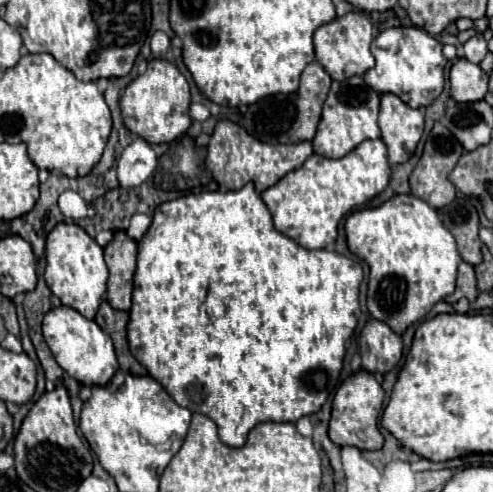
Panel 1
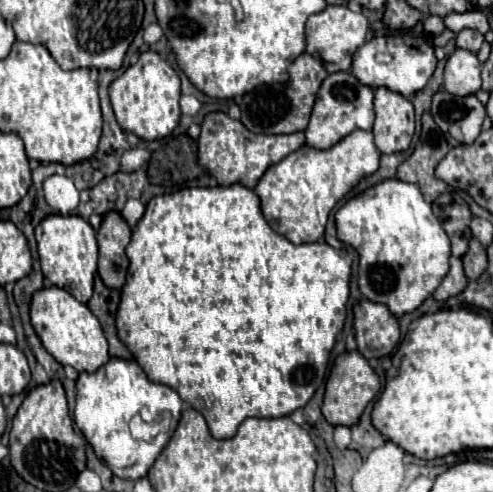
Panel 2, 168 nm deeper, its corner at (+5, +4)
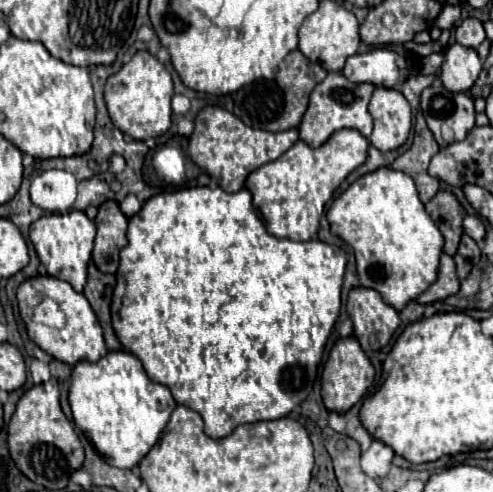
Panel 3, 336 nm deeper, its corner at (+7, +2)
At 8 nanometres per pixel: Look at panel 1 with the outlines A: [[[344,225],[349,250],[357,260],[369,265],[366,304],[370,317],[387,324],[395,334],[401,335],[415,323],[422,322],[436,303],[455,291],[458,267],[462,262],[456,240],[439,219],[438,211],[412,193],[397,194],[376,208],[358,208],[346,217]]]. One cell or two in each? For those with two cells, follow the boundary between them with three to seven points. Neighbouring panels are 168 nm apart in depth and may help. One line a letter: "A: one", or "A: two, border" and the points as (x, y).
A: one

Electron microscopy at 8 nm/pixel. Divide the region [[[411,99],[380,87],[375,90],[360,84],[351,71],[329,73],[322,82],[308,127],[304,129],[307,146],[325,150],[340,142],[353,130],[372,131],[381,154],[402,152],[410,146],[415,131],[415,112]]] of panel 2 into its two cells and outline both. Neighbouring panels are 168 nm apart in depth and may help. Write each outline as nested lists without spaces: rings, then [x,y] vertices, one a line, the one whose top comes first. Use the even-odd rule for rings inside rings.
[[[351,71],[329,73],[318,90],[308,127],[304,129],[307,146],[325,150],[340,142],[353,130],[371,131],[376,119],[374,93],[369,86],[360,84]]]
[[[384,87],[374,91],[376,119],[371,131],[376,148],[381,154],[408,149],[415,131],[415,110],[411,99]]]

